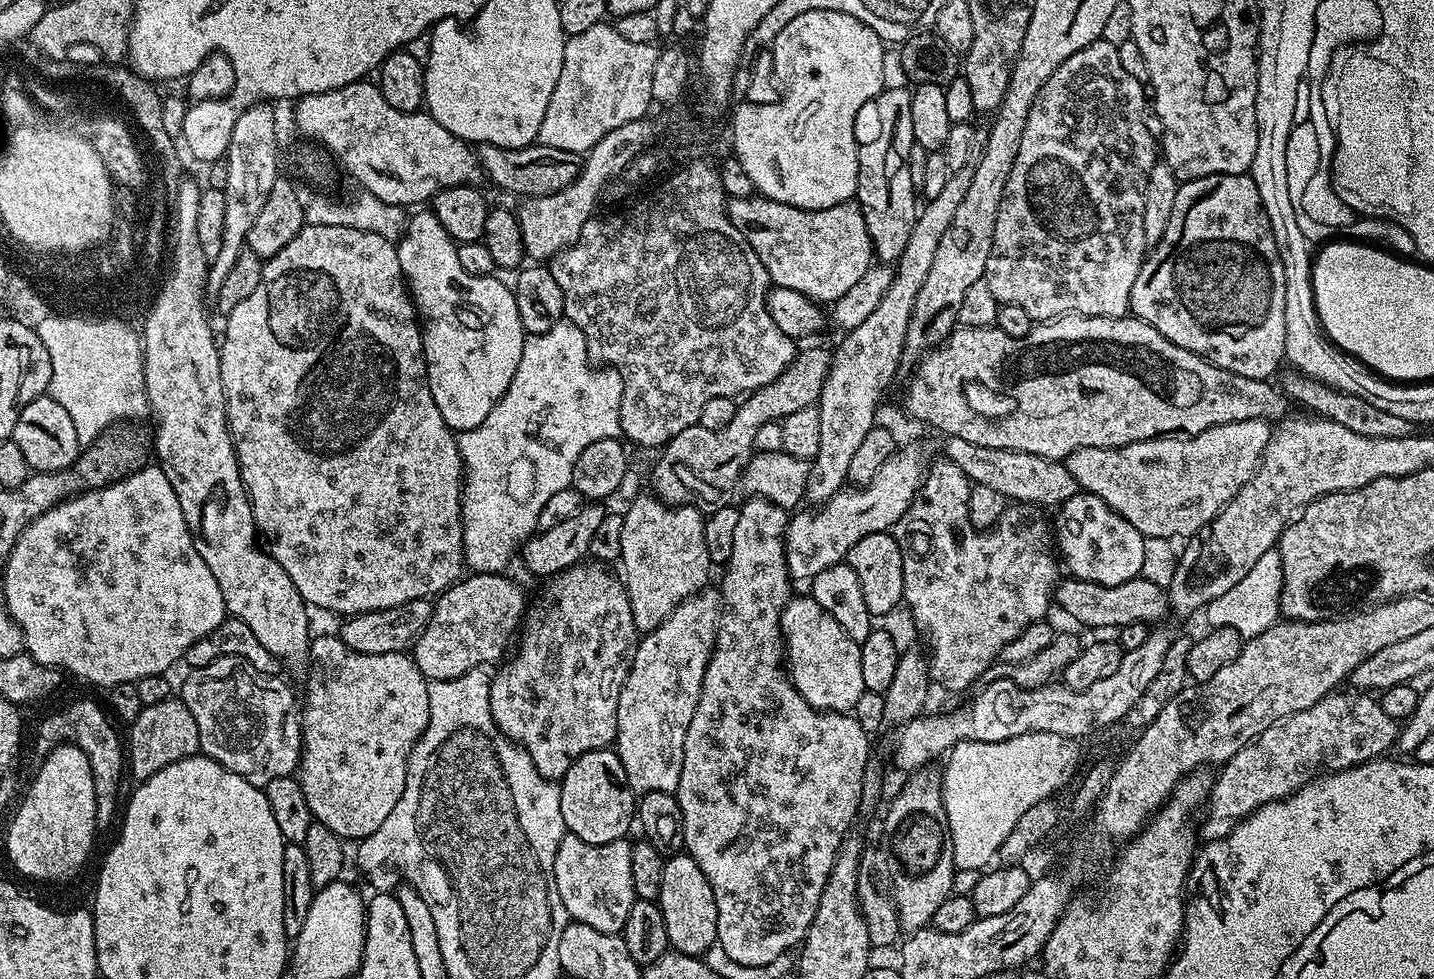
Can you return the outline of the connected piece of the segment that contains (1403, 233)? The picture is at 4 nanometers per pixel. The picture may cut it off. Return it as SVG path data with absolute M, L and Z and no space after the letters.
M1321 100L1314 101L1312 108L1308 108L1308 112L1296 111L1294 114L1294 145L1290 146L1290 150L1287 151L1287 157L1290 158L1290 174L1288 175L1286 200L1294 210L1296 224L1302 230L1305 238L1312 242L1315 240L1324 242L1329 238L1363 238L1368 242L1379 242L1381 245L1395 250L1401 257L1415 257L1417 251L1414 246L1414 238L1410 238L1410 230L1406 230L1406 226L1400 224L1400 216L1370 210L1366 210L1359 216L1354 210L1354 205L1348 204L1348 200L1344 200L1344 196L1340 196L1340 188L1336 188L1336 148L1340 148L1340 140L1336 140L1336 128L1330 129L1331 116L1330 110L1326 110L1326 105Z

